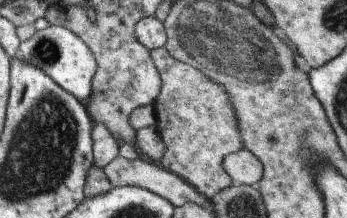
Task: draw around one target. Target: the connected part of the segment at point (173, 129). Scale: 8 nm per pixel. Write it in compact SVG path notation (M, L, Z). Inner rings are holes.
M165 47L153 49L152 57L162 73L162 78L167 78L167 82L171 80L171 90L177 90L177 92L167 92L169 90L167 86L159 93L155 102L158 120L156 128L166 143L166 153L161 165L186 179L212 199L234 182L224 169L226 158L230 157L231 153L245 148L238 110L235 110L234 104L230 102L230 94L226 88L216 83L214 78L208 77L200 66L178 61ZM179 76L187 78L183 78L183 82L177 82Z

